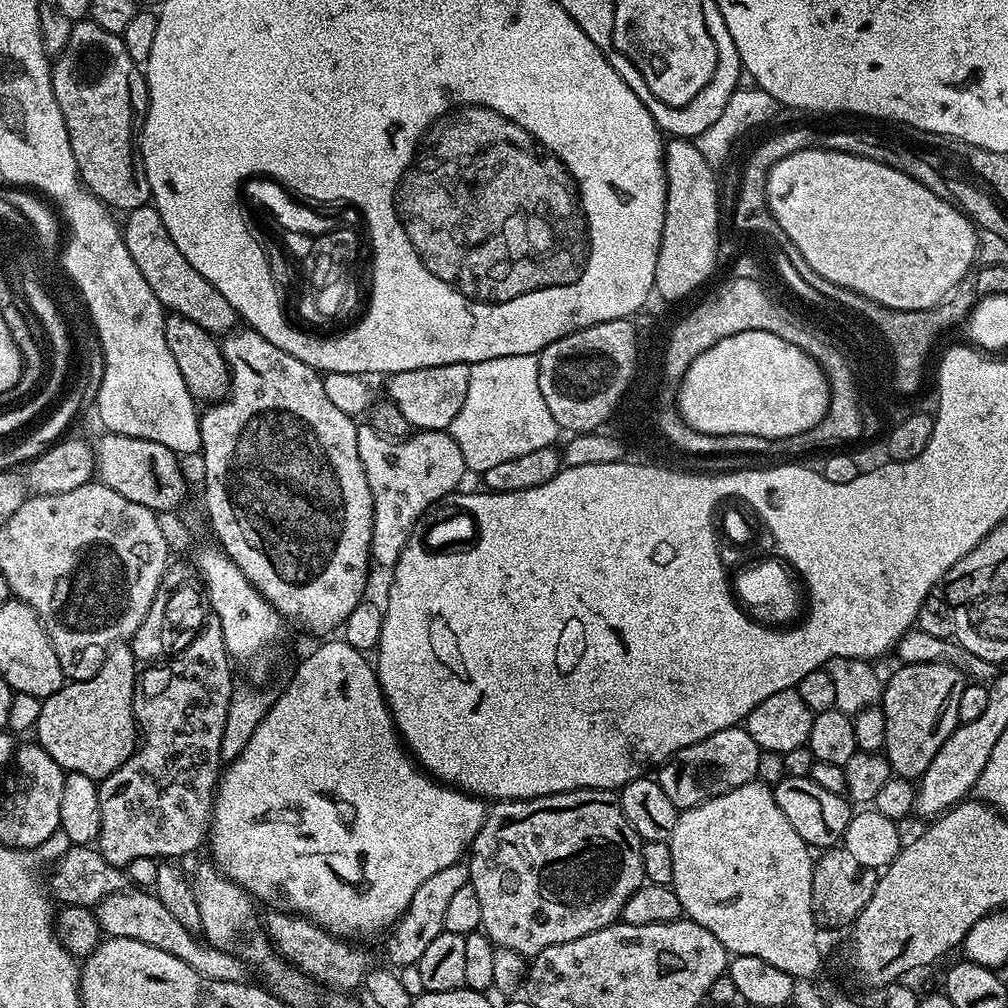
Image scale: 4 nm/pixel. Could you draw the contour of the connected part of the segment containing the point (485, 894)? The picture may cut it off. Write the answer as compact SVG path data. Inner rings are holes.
M579 788L573 792L559 792L549 796L539 796L529 800L502 800L493 803L487 809L482 830L474 838L470 851L466 856L468 881L478 893L482 906L482 922L480 928L487 934L497 949L512 950L525 958L531 958L546 950L546 946L554 946L562 942L574 942L574 938L582 938L586 934L594 934L594 930L602 930L606 926L620 920L620 911L626 906L630 894L638 890L646 882L642 870L642 850L645 841L630 826L626 814L622 814L615 791L606 788Z

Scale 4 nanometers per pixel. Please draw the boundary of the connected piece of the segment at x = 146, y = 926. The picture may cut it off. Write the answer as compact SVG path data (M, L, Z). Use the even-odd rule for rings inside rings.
M125 890L118 894L110 894L102 903L97 904L94 911L100 923L101 933L105 937L134 938L134 942L146 942L146 946L158 946L158 950L166 950L166 954L174 954L174 958L182 958L186 966L190 966L207 980L214 982L241 982L245 979L246 965L240 957L221 948L213 948L197 933L186 930L182 922L170 915L170 910L158 902L151 891L132 892Z

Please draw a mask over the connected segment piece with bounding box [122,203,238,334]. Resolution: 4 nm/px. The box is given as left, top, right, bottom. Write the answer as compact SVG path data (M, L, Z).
M147 203L140 208L134 208L122 220L122 231L126 250L130 250L130 258L134 258L134 266L142 270L142 278L150 285L150 290L158 298L158 302L169 313L190 318L190 322L198 322L208 332L213 334L227 334L237 327L238 317L234 306L182 258L182 250L174 246L174 238L166 230L158 210Z

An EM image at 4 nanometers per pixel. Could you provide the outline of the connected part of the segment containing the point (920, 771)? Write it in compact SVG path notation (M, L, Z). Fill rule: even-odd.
M943 662L906 664L897 669L882 688L882 707L886 718L886 742L883 751L897 777L916 780L923 776L930 762L934 760L934 755L938 754L938 750L942 748L942 742L950 738L950 734L960 723L958 698L962 698L966 677L954 665Z

